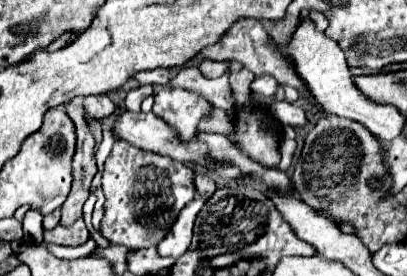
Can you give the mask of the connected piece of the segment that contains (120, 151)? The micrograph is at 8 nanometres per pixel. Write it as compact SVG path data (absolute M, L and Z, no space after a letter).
M115 141L111 155L103 169L103 191L105 191L105 215L101 219L101 235L111 243L125 245L131 249L143 249L157 245L167 229L175 223L179 209L195 195L193 171L187 165L179 165L169 157L135 149L129 143Z

